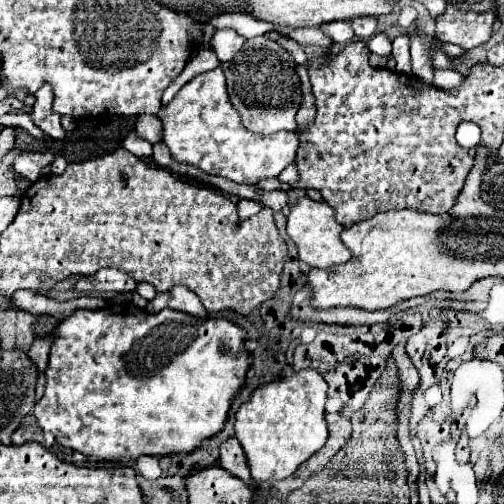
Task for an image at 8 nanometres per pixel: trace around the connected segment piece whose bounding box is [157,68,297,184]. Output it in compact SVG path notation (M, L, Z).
M221 68L189 80L157 116L163 120L163 142L177 162L193 164L205 174L223 176L239 184L257 184L261 178L279 176L293 162L293 154L297 152L297 134L257 138L241 126L237 110L233 110L233 104L229 102Z

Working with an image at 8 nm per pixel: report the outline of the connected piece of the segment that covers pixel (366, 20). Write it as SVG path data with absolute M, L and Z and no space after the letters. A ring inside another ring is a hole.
M371 16L355 18L355 20L351 22L351 28L355 30L355 36L357 36L359 40L369 40L369 38L375 34L377 18L371 18Z

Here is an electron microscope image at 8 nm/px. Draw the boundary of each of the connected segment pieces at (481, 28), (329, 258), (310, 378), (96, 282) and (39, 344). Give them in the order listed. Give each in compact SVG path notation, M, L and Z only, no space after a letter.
M447 4L445 14L435 22L435 38L439 42L451 42L465 50L471 50L491 38L493 22L495 14L459 12Z
M299 198L287 216L287 234L297 244L299 260L311 268L327 268L333 264L345 264L351 260L351 250L341 242L341 232L345 230L343 224L335 220L335 212L325 202L313 202L311 198Z
M301 370L289 378L273 380L261 388L257 388L251 394L251 400L245 402L237 412L235 422L235 438L241 442L251 476L255 482L261 480L283 480L291 476L305 460L309 460L317 450L321 450L327 442L327 422L325 422L325 400L327 400L327 386L321 376L317 376L317 370Z
M103 268L93 276L85 276L81 278L75 286L75 290L79 292L133 292L137 288L137 282L123 270L119 268Z
M51 336L47 338L37 338L29 350L29 356L33 360L33 364L37 366L37 372L41 374L45 368L47 368L47 352L49 352L49 346L51 346Z

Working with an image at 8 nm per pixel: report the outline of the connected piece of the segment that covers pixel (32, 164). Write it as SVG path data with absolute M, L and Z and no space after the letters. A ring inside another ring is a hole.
M23 152L19 154L19 158L15 158L13 168L29 182L37 182L41 178L41 170L49 166L53 160L55 160L53 152Z

